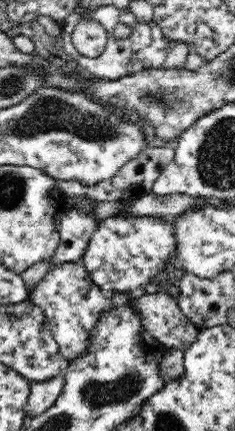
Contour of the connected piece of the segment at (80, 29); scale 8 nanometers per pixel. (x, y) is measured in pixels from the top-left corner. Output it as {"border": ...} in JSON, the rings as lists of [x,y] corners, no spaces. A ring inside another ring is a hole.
{"border":[[[83,17],[72,34],[72,42],[79,54],[91,59],[103,54],[107,39],[103,26],[91,17]]]}

